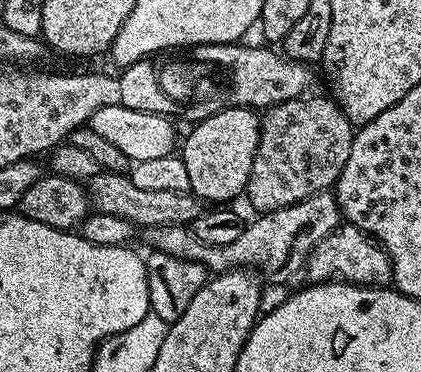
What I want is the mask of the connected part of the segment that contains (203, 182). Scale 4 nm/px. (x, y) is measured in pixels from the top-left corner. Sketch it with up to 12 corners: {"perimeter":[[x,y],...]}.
{"perimeter":[[223,106],[193,124],[180,154],[206,205],[241,196],[261,125]]}

